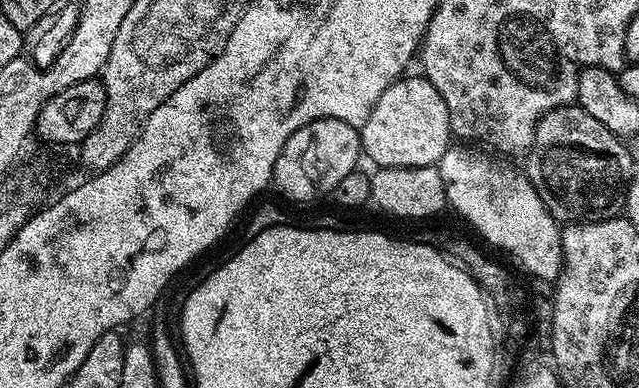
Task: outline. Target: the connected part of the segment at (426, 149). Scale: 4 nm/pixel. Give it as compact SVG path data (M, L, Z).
M403 76L393 81L380 95L368 123L361 127L362 152L383 169L411 169L412 167L437 166L446 149L452 145L450 116L440 91L432 87L425 76Z

